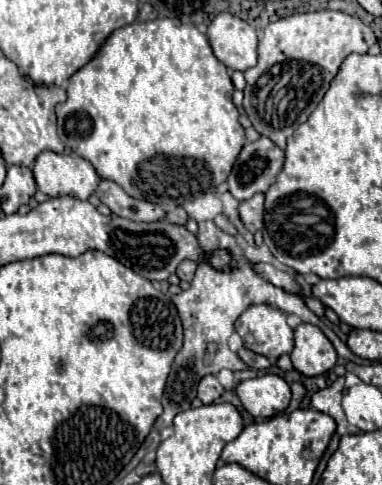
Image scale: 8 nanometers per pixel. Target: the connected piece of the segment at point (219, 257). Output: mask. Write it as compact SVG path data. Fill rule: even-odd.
M218 250L218 252L214 252L212 256L210 256L210 264L214 266L214 268L220 268L220 270L228 270L228 264L230 264L230 254L224 250Z

